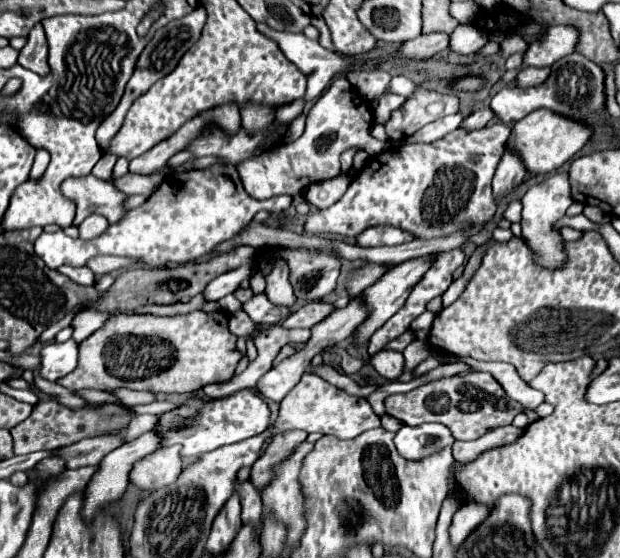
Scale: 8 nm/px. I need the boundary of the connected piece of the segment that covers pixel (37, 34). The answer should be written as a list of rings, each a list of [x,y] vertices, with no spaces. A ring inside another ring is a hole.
[[[35,25],[29,33],[29,41],[27,45],[21,49],[21,55],[17,59],[19,65],[23,65],[29,71],[47,75],[51,73],[51,67],[47,63],[47,39],[43,33],[41,25]]]

